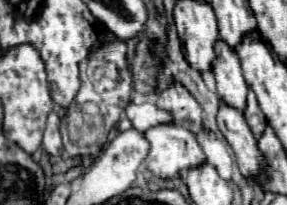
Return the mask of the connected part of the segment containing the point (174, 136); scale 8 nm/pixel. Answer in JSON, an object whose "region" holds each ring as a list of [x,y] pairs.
{"region":[[[156,125],[146,133],[150,153],[144,161],[146,169],[162,179],[176,179],[184,171],[206,163],[206,155],[196,135],[180,125]]]}

